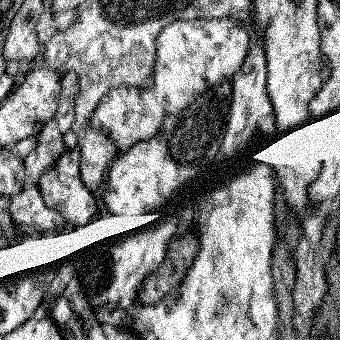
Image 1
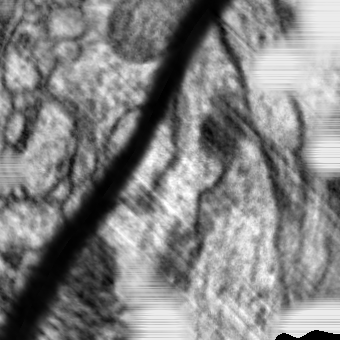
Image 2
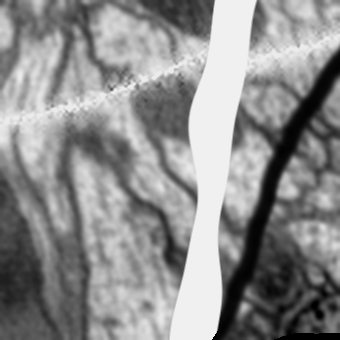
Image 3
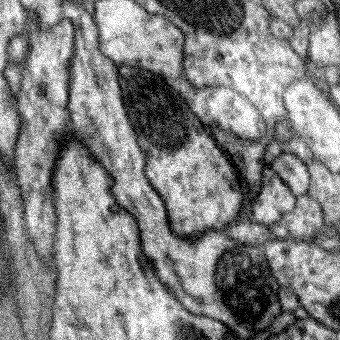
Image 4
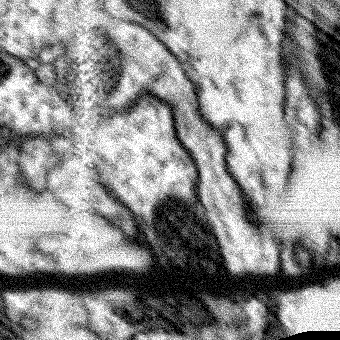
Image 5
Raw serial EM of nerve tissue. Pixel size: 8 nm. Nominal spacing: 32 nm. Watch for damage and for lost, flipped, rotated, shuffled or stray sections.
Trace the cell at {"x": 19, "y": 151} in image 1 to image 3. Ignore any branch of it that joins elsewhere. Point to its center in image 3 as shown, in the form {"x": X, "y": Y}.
{"x": 323, "y": 131}

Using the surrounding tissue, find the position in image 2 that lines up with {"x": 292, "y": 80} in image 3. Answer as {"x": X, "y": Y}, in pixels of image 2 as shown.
{"x": 117, "y": 109}

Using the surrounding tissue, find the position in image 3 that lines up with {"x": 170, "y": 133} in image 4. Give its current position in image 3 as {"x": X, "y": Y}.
{"x": 183, "y": 125}

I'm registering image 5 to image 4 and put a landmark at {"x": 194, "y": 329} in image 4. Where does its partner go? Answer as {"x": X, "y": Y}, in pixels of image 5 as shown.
{"x": 139, "y": 8}

